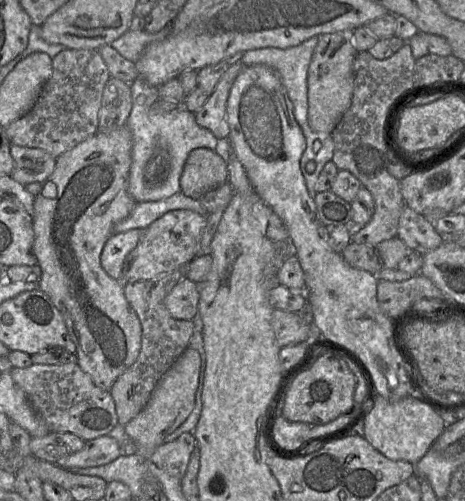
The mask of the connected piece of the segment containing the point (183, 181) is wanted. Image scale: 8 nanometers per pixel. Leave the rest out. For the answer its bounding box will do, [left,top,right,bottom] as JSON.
[180,148,228,200]

